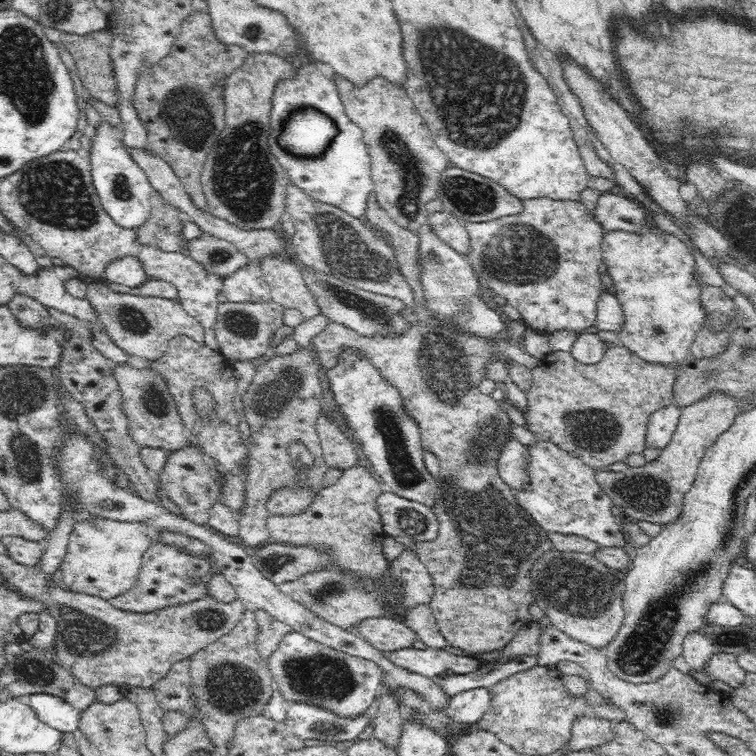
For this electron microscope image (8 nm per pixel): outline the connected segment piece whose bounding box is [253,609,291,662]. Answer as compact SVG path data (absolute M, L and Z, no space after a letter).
M253 609L258 625L256 646L264 661L270 661L271 653L278 648L283 636L291 631L291 628L282 621L274 618L270 613Z

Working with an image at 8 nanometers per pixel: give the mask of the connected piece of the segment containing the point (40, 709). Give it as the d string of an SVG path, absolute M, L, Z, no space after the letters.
M33 694L26 696L24 701L26 705L30 705L36 711L42 722L56 730L66 733L74 732L79 728L82 710L74 708L69 702L57 696Z

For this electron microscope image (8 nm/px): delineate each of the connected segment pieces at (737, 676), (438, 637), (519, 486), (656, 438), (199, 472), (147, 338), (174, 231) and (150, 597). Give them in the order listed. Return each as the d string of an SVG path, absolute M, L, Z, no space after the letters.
M716 652L710 658L703 673L699 673L697 677L702 679L708 688L714 682L727 682L730 686L738 688L745 681L746 674L738 666L734 654Z
M420 604L417 608L408 608L403 615L403 620L408 628L411 628L427 647L443 649L449 642L439 630L438 623L431 611L430 604Z
M513 436L501 444L496 468L500 478L514 490L525 490L529 484L527 475L527 446Z
M674 404L667 405L660 408L658 412L654 412L650 416L650 420L648 420L645 446L647 448L655 448L656 450L666 448L670 444L674 432L676 432L680 415L680 409Z
M189 442L184 448L170 452L164 468L157 479L161 490L182 512L188 520L199 526L207 526L211 517L210 508L222 501L224 492L224 480L226 473L224 468L214 460L199 444Z
M89 282L85 299L93 305L94 312L101 322L102 330L124 352L140 356L148 361L158 360L166 350L170 340L186 335L204 344L205 330L199 320L191 317L178 300L162 297L140 297L124 292L114 292L102 282Z
M153 190L151 195L151 216L137 231L137 240L141 244L149 245L150 248L160 248L162 252L178 252L184 250L186 247L186 240L181 238L179 230L181 229L181 221L178 219L178 210L165 202L163 197Z
M156 542L143 557L135 588L112 598L109 602L122 611L138 613L154 613L189 604L191 601L202 600L203 597L209 596L206 582L214 572L215 569L208 558Z

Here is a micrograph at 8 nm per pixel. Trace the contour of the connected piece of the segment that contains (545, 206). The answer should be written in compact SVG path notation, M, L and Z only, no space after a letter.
M533 198L522 199L523 209L518 214L512 216L502 216L500 219L488 222L463 222L466 231L470 233L470 254L466 255L468 262L472 263L474 272L478 276L482 276L490 288L491 293L503 296L507 300L507 304L513 306L520 312L521 318L526 323L528 329L534 333L548 335L559 331L568 331L581 335L586 330L593 330L596 325L597 304L599 296L604 292L601 283L600 264L603 264L601 253L601 242L605 231L602 225L593 217L590 209L587 209L582 201L573 200L554 200L551 198Z

